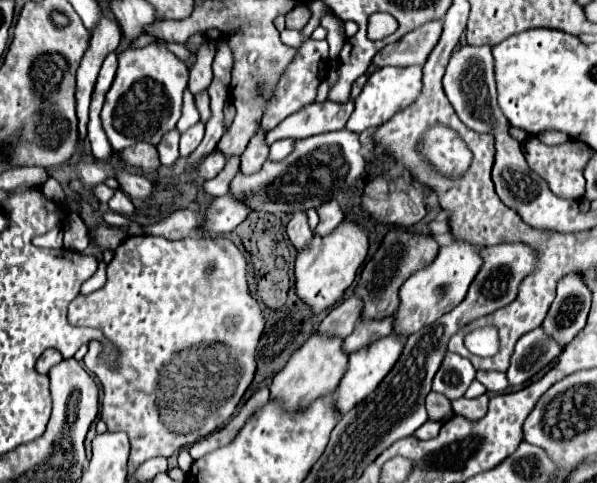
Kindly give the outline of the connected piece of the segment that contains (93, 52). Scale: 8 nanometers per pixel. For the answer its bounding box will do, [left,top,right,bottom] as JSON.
[76,18,120,142]

